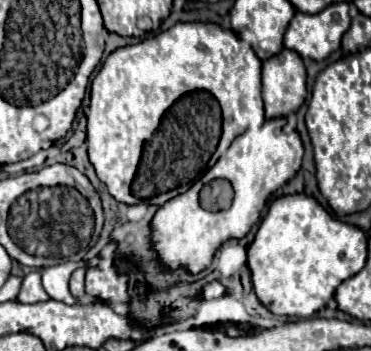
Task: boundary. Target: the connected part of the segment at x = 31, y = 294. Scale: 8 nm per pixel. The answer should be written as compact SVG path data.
M31 271L25 275L21 291L17 295L19 303L39 303L39 301L49 301L49 295L45 293L41 285L41 275L39 271Z

